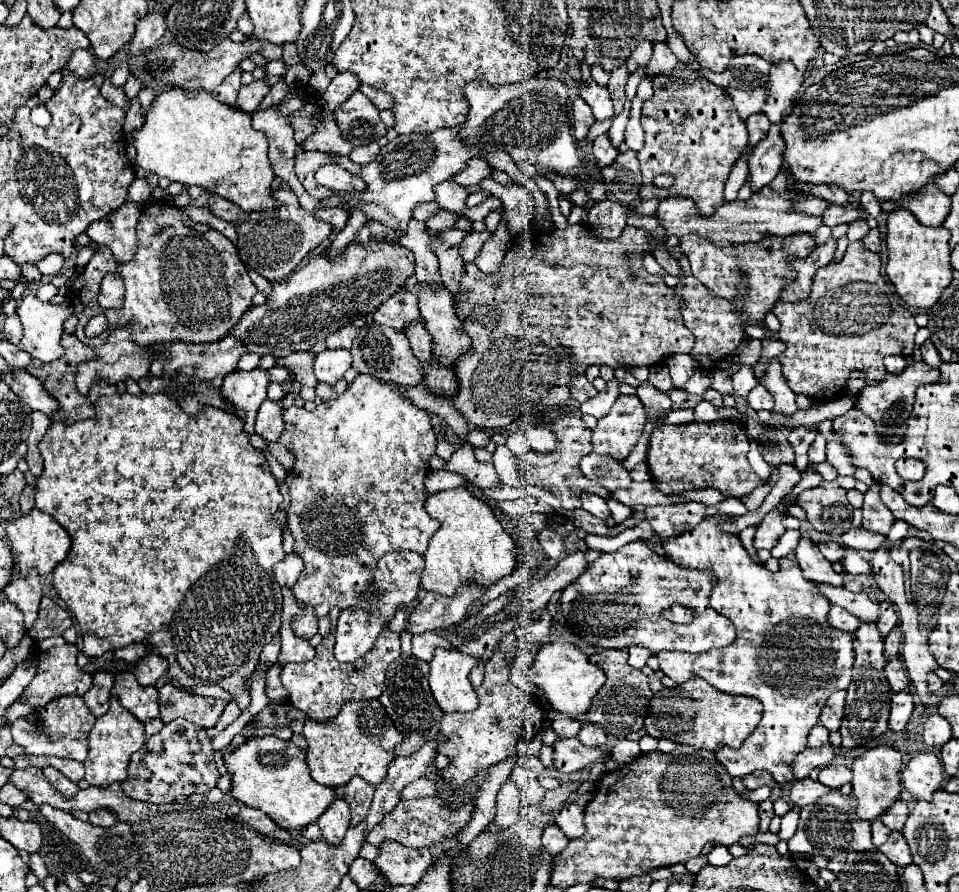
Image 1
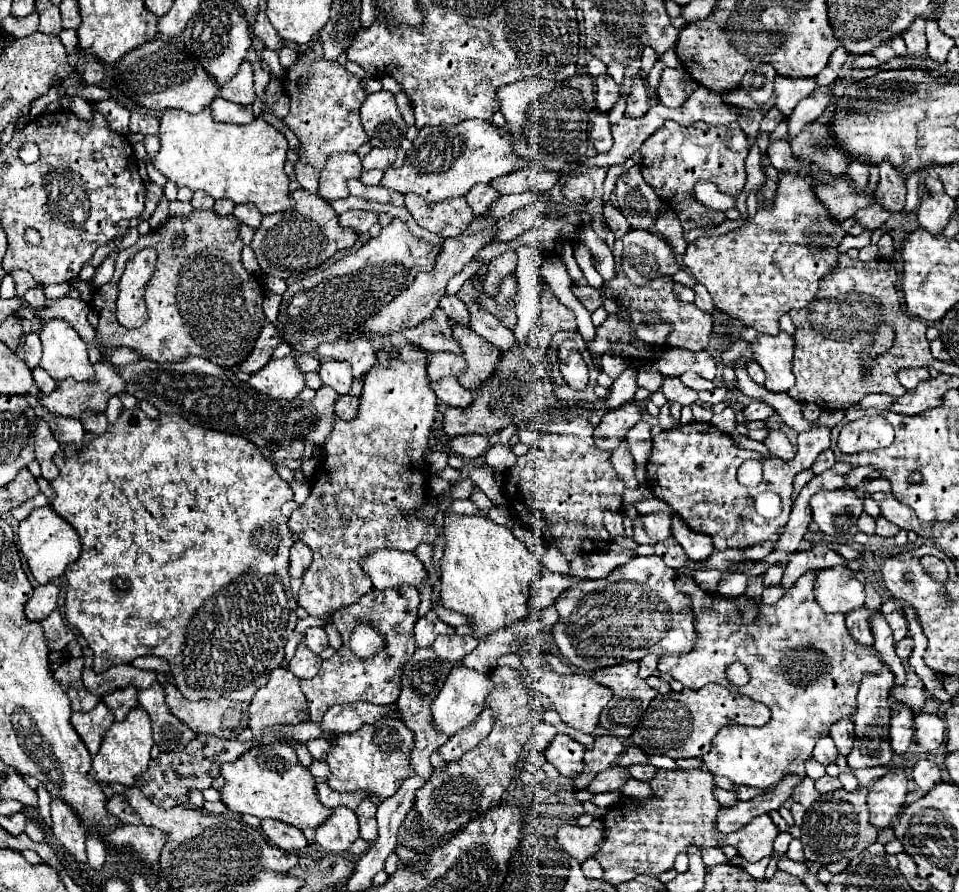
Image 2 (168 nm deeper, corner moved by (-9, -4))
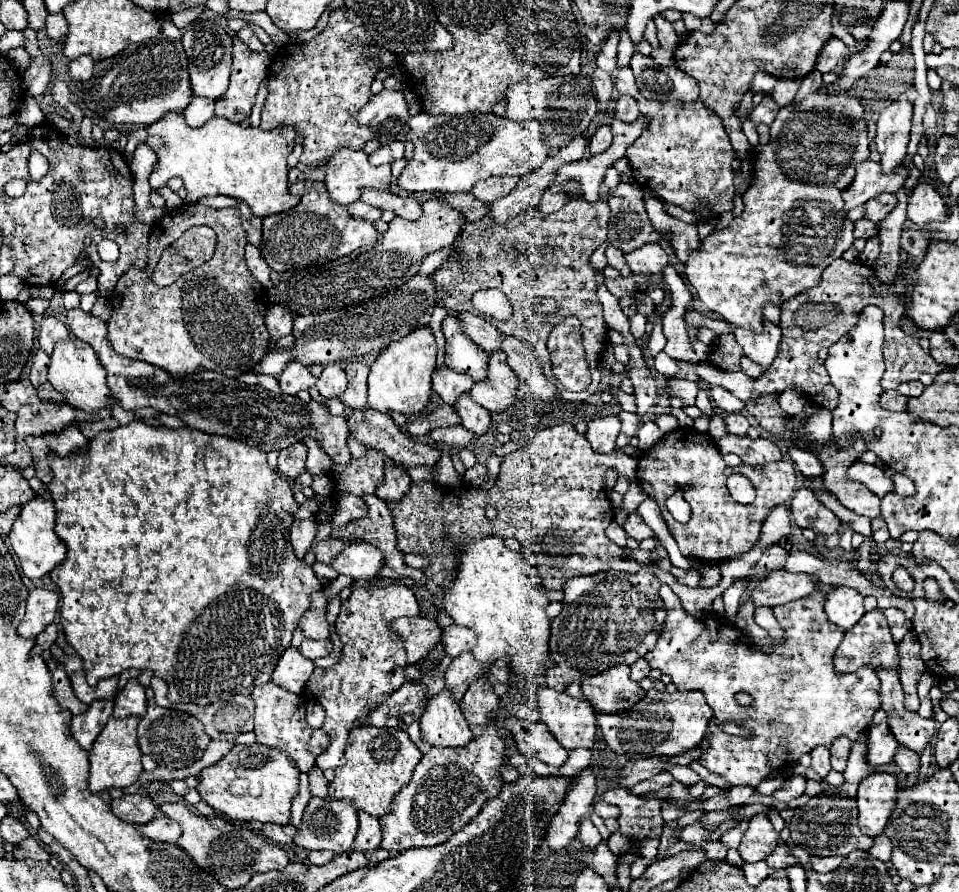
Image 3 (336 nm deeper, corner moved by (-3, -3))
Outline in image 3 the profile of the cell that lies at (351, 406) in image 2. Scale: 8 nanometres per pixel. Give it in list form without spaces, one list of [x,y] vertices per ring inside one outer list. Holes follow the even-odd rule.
[[[371,408],[369,410],[353,410],[353,414],[347,418],[347,426],[349,426],[349,432],[355,436],[357,442],[383,450],[391,460],[403,464],[405,468],[413,468],[413,466],[419,466],[419,464],[435,464],[441,456],[441,452],[437,448],[433,448],[431,444],[403,438],[389,414],[383,414],[383,412],[371,410]]]

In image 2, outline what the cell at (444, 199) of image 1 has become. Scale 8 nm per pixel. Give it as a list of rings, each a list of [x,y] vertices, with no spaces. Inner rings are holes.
[[[487,183],[475,185],[475,187],[465,195],[467,203],[471,205],[471,209],[473,209],[473,213],[475,213],[477,217],[481,217],[483,213],[487,213],[489,205],[493,205],[499,197],[501,197],[501,195],[497,193],[497,189],[493,189],[493,187],[487,185]]]

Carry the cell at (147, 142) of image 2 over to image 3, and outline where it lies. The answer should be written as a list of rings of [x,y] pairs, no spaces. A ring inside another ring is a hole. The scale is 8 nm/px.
[[[183,204],[167,212],[151,226],[147,270],[139,272],[131,266],[117,282],[111,294],[111,318],[107,322],[107,340],[121,356],[143,360],[153,366],[185,376],[201,368],[221,372],[225,376],[239,376],[251,372],[265,356],[269,334],[263,322],[267,312],[267,292],[251,276],[245,264],[245,232],[237,208],[213,210],[201,204]],[[193,224],[205,224],[217,234],[217,248],[211,260],[179,276],[171,286],[157,286],[151,278],[161,252],[175,242]]]

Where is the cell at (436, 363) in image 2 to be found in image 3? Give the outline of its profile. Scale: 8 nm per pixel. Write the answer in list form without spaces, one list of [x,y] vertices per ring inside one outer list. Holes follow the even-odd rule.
[[[437,366],[431,378],[433,378],[433,390],[447,404],[453,404],[459,394],[469,392],[469,388],[473,386],[473,380],[467,374],[459,374],[447,366]]]

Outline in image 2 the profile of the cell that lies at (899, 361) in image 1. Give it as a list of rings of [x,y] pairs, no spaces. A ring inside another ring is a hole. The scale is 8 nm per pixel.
[[[903,369],[903,371],[899,371],[899,383],[907,391],[915,389],[921,381],[929,381],[929,379],[931,379],[931,375],[927,369]]]

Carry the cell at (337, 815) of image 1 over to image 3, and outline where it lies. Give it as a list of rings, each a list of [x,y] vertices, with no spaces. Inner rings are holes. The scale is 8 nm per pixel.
[[[311,798],[305,814],[303,814],[303,826],[299,828],[295,844],[305,850],[331,850],[335,854],[347,852],[353,846],[355,834],[357,834],[357,812],[353,806],[345,800],[321,800]],[[319,814],[331,814],[335,818],[335,828],[323,828],[315,818]]]

